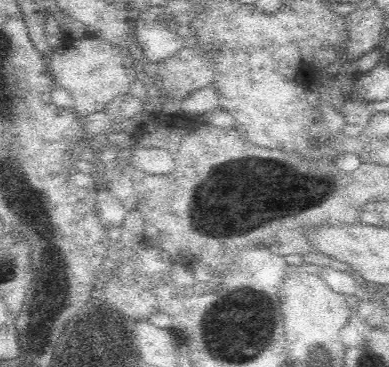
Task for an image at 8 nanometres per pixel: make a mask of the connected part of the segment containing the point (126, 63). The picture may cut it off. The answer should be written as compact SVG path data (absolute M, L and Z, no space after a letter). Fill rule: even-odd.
M86 34L82 39L71 41L65 49L53 51L48 57L48 59L53 59L51 63L48 63L51 69L49 73L53 83L65 87L71 93L77 113L87 115L93 111L107 110L105 107L115 102L113 97L127 95L129 86L137 79L135 69L133 69L133 59L125 51L127 49L121 49L110 41L101 41L97 39L97 36L87 37ZM73 59L79 59L79 61L73 61Z

